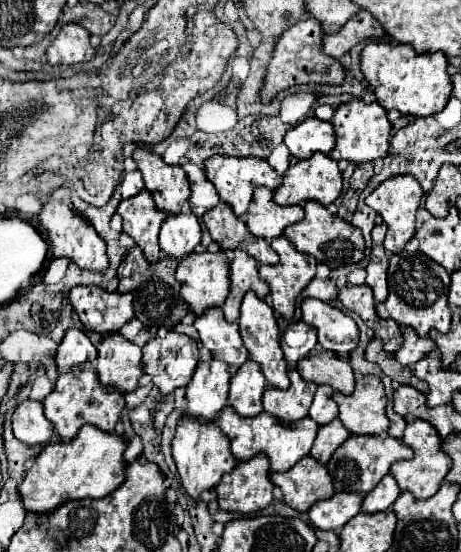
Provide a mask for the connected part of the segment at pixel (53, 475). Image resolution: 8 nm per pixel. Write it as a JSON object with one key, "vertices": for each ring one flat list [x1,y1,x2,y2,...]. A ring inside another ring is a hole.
{"vertices":[[84,425,76,439,70,443,50,443,36,457,18,487,20,501,30,513,50,513,62,503,78,499,98,499,110,495,124,481,126,461,122,457,126,439,114,433,104,433,94,425]]}

